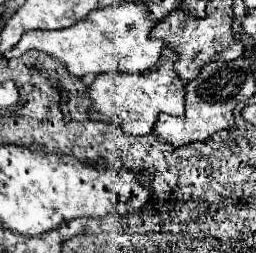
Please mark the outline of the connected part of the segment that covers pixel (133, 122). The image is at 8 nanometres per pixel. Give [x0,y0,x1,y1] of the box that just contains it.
[89,47,185,135]

